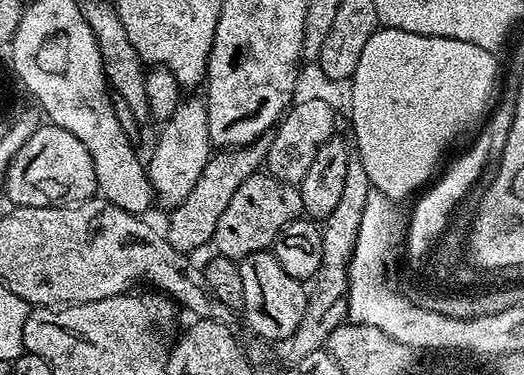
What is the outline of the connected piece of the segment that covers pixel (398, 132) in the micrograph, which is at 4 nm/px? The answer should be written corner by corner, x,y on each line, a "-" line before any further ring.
380,27
371,35
369,42
365,42
365,50
361,50
361,62
357,62
357,70
349,84
349,104
351,100
351,124
355,127
353,148
365,166
365,174
369,174
369,182
374,191
385,194
393,202
399,202
399,200
405,199
410,192
418,193
436,175
437,169
444,163
443,155
446,154
447,147
458,136
465,135
471,127
474,129
484,119
485,113
488,111
487,103
490,102
491,95
495,92
495,83
499,80
499,64
495,59
497,59
496,53
481,50
481,46
473,46
473,42
461,42
457,38
422,36
405,30
385,27

